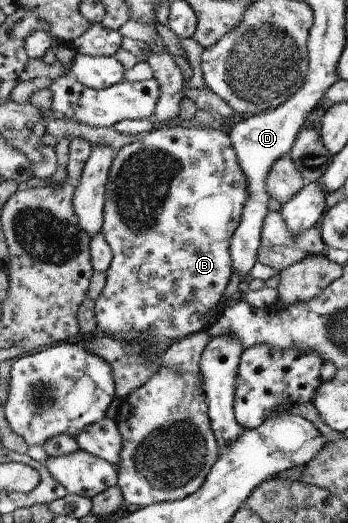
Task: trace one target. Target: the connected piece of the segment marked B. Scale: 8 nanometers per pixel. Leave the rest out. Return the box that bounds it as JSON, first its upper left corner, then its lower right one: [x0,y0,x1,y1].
[94,124,247,344]

